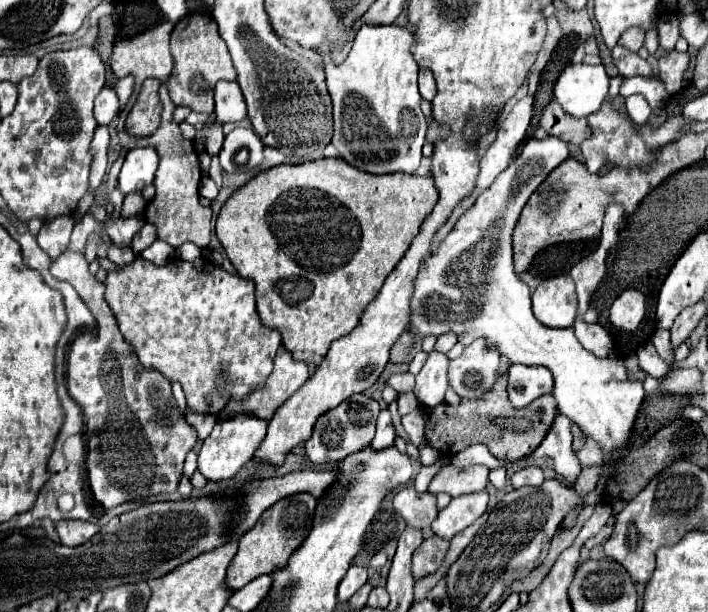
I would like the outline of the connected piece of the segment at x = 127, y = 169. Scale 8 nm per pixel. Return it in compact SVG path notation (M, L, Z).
M133 148L127 152L123 168L119 172L117 188L123 196L131 192L143 192L153 182L157 170L157 152L153 148Z

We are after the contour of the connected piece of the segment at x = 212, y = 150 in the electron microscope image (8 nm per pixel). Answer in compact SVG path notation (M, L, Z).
M213 120L211 124L205 124L201 130L197 130L195 142L203 144L205 150L211 156L215 156L221 150L221 144L223 144L223 126L217 120Z

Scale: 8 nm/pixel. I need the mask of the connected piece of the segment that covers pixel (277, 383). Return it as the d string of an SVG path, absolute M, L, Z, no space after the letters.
M281 348L281 352L277 352L275 368L269 374L265 388L255 390L249 398L245 398L245 402L233 402L230 412L225 407L217 421L239 412L239 414L255 416L263 422L271 422L275 410L287 398L291 398L307 382L307 378L309 378L307 366L303 362L295 362L291 354L285 348Z

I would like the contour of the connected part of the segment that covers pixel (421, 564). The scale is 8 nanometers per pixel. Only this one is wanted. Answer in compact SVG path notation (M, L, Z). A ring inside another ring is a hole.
M439 536L425 538L413 554L413 576L415 576L415 580L437 570L437 566L441 566L441 562L445 558L447 548L449 548L449 542L439 538Z

